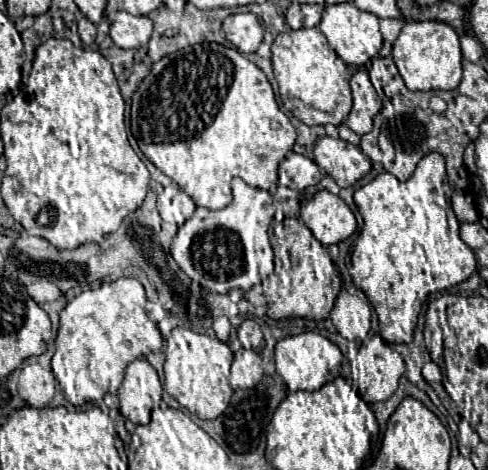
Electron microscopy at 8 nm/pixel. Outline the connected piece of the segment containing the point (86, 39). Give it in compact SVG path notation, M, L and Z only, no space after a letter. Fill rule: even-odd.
M85 16L79 20L79 36L81 36L83 44L93 44L95 36L97 36L97 26L93 22L89 22Z

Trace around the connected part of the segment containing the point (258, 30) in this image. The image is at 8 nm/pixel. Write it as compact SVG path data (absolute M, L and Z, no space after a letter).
M231 14L223 22L227 40L241 52L253 54L263 42L263 26L255 14Z

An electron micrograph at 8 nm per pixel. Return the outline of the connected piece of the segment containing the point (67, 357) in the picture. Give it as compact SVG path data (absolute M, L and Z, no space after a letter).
M119 278L95 290L81 292L63 308L55 340L57 348L51 360L55 380L57 378L55 394L59 386L63 390L64 405L59 406L66 406L66 401L81 406L101 400L107 392L115 394L129 362L163 348L163 336L157 324L147 318L145 304L147 298L139 280Z

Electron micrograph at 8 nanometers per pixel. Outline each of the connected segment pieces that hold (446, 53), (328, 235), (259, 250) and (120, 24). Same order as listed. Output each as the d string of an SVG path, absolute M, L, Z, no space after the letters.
M439 20L409 22L393 42L393 60L409 90L455 90L461 82L461 46L459 32Z
M327 190L317 192L301 208L301 218L323 246L339 244L357 230L357 220L351 208Z
M233 178L233 202L223 210L207 210L197 208L189 220L179 228L177 236L171 242L171 256L175 258L177 266L195 282L199 282L203 288L207 288L211 294L229 294L231 290L251 290L255 284L259 284L274 272L274 253L268 237L268 230L273 222L275 206L273 198L267 190L253 188L245 184L241 178Z
M111 12L109 26L111 40L125 50L145 46L153 32L153 22L147 16L131 16L127 12Z

